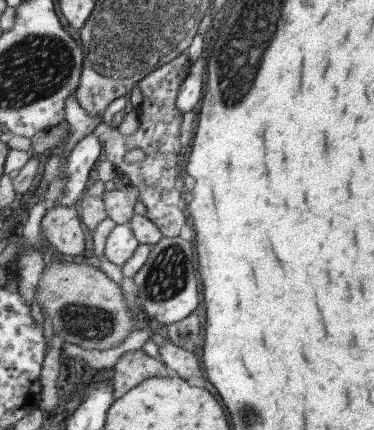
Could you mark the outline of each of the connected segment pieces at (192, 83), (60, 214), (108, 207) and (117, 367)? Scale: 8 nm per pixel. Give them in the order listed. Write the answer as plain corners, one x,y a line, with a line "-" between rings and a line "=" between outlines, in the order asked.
201,53
190,65
188,74
177,92
175,103
182,114
193,110
201,100
203,84
205,84
205,60
207,58
=
75,207
46,208
41,220
41,234
49,246
66,257
79,257
85,250
85,236
77,220
=
137,188
113,189
103,194
102,202
105,206
106,216
115,225
127,225
132,218
134,203
138,200
=
141,350
121,356
113,366
113,370
114,380
111,392
113,401
138,386
143,380
165,377
170,373
161,361
146,356

